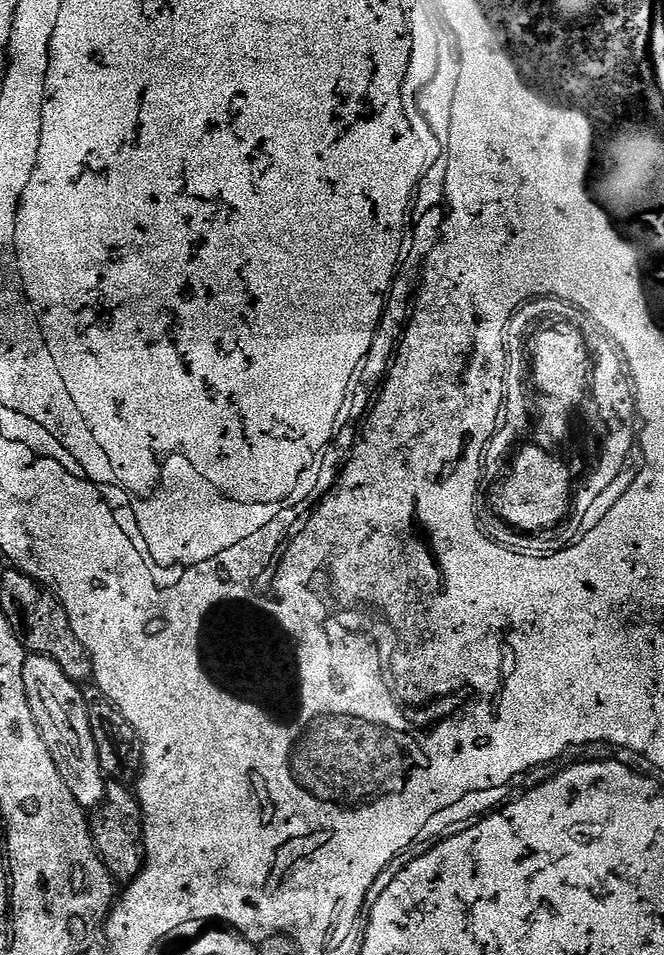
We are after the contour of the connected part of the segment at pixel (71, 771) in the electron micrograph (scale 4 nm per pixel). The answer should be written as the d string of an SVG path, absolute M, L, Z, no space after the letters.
M29 655L24 661L22 682L26 686L26 698L30 702L32 717L40 731L62 782L74 794L74 798L85 810L95 810L104 803L104 785L106 777L98 762L98 750L94 746L94 734L90 734L88 717L89 701L80 693L81 685L66 678L62 666L45 656Z

